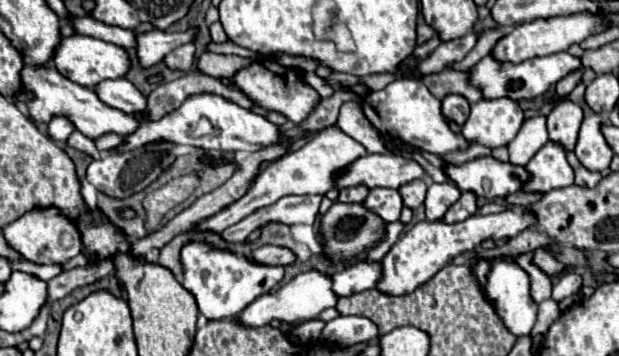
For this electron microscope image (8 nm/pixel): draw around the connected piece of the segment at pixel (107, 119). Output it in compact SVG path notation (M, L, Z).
M24 64L22 82L24 82L24 92L20 92L16 98L26 104L28 114L30 114L30 118L36 124L48 124L52 116L64 114L64 116L68 116L74 122L76 130L80 130L90 140L96 140L96 138L100 138L104 134L118 134L118 136L126 138L134 130L138 130L138 126L140 126L140 120L138 118L134 118L134 116L130 116L130 114L126 114L122 110L114 110L114 108L106 106L94 94L94 90L70 82L66 76L62 76L52 66L32 66L32 64Z

